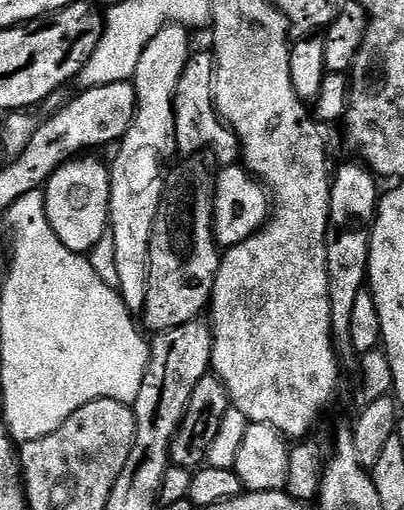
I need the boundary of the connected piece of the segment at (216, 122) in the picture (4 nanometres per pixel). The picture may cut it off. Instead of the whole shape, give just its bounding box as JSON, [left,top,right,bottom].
[174,51,240,169]

